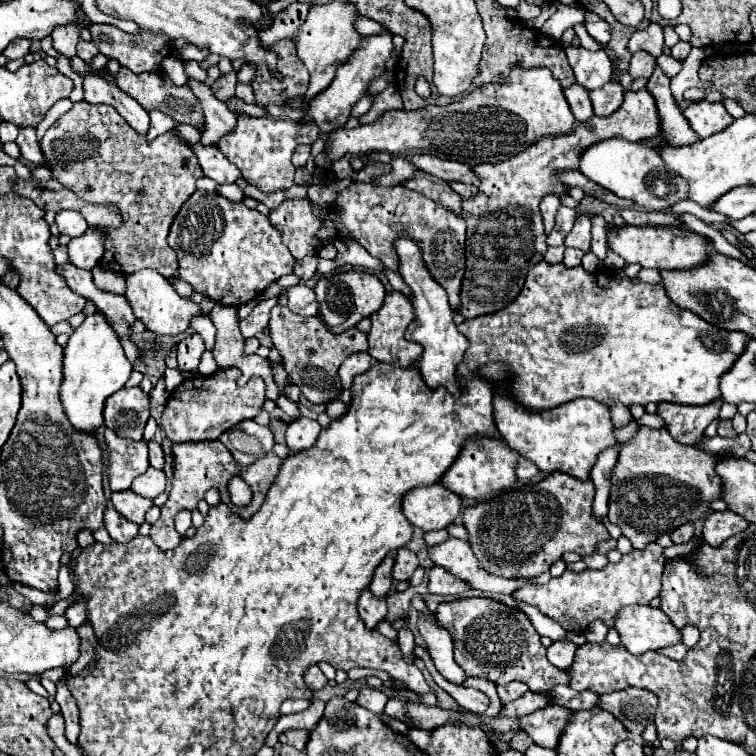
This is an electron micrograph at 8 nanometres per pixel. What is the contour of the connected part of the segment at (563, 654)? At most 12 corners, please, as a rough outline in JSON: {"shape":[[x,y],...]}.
{"shape":[[569,639],[553,641],[547,659],[557,669],[569,669],[575,645]]}

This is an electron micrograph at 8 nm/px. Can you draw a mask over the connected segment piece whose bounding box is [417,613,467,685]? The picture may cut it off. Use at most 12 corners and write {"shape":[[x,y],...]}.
{"shape":[[419,613],[417,629],[437,671],[463,685],[453,641],[433,615]]}

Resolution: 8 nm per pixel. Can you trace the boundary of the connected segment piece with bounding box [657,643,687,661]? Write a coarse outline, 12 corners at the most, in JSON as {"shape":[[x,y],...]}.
{"shape":[[671,645],[659,649],[657,653],[669,659],[683,659],[687,653],[687,647]]}

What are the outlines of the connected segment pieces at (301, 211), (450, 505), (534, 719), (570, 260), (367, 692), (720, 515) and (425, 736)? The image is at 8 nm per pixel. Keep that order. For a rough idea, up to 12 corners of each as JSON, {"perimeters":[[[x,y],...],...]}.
{"perimeters":[[[309,199],[283,201],[269,215],[295,259],[317,255],[321,219]],[[441,483],[407,491],[411,525],[439,531],[459,517],[461,499]],[[549,705],[521,719],[541,747],[555,749],[571,711]],[[566,248],[562,262],[568,268],[581,265],[584,253]],[[363,687],[357,703],[381,715],[389,699],[379,689]],[[713,511],[701,539],[719,547],[749,523],[731,511]],[[410,729],[409,740],[419,749],[427,749],[431,731]]]}

